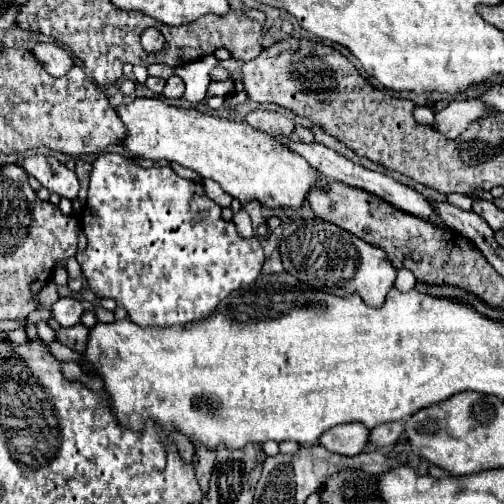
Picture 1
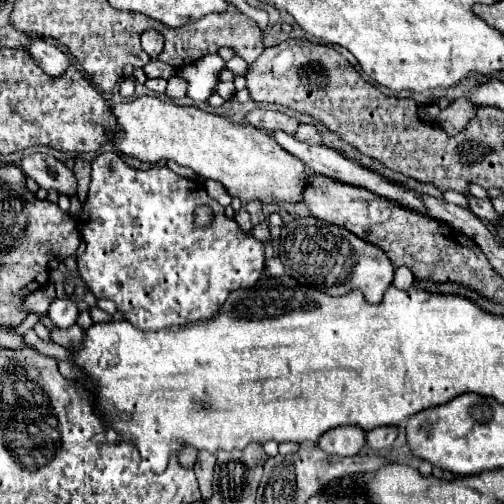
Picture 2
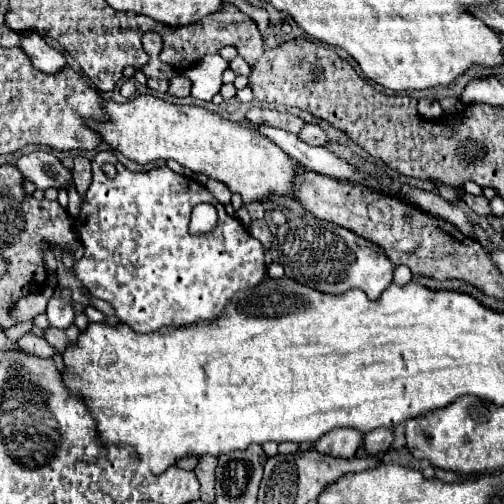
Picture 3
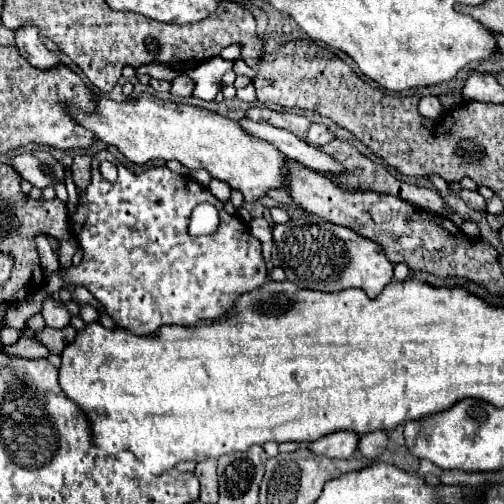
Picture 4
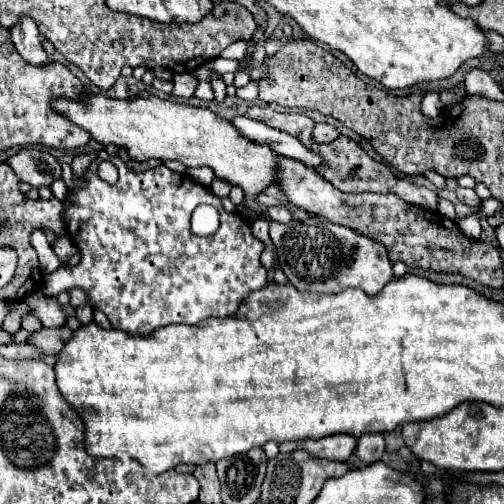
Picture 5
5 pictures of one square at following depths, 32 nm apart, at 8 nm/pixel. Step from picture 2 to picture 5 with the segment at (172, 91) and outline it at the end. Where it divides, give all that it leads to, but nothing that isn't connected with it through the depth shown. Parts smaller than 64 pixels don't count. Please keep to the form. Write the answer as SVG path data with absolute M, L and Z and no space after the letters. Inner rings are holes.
M184 74L184 76L174 76L174 96L180 96L180 98L190 98L194 94L194 90L198 88L198 80L190 74Z

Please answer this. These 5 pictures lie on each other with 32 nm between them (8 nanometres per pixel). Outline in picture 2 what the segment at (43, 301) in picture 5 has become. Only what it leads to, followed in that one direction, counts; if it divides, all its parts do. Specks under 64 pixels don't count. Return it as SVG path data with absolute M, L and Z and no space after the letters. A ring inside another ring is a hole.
M56 298L52 300L50 308L48 308L48 318L58 326L58 328L68 328L76 322L78 316L78 308L76 302L70 298Z

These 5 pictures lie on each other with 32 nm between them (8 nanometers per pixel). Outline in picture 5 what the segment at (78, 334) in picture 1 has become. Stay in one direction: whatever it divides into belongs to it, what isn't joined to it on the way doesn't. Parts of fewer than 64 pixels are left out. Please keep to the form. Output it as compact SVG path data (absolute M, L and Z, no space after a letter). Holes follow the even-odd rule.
M62 326L62 328L42 328L38 332L32 332L28 336L28 344L40 350L42 354L56 354L64 346L66 340L70 340L72 330Z

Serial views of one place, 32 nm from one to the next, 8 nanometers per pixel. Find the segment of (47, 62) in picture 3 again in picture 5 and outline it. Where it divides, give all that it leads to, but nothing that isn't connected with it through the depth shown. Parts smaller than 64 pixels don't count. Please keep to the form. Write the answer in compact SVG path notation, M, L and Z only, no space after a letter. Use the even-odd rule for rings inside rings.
M22 16L18 20L18 24L12 26L10 34L12 34L12 42L14 42L18 54L24 60L28 60L30 64L52 62L52 58L46 56L46 52L42 50L42 42L40 42L40 36L38 36L38 26L30 16Z

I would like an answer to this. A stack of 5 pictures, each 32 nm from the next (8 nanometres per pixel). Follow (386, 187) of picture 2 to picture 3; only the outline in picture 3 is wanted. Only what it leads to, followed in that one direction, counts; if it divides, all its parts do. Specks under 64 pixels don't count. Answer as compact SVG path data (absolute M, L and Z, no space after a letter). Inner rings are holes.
M248 124L252 130L256 130L260 136L266 136L268 140L272 140L280 150L284 150L288 156L292 156L294 160L298 160L306 170L318 172L318 174L326 174L330 178L348 178L348 180L358 180L362 184L366 184L368 188L378 190L378 184L374 180L366 180L362 174L358 174L350 164L346 164L344 160L340 160L338 156L334 156L332 152L328 152L326 148L316 148L316 146L308 146L306 142L302 142L296 134L290 134L286 130L280 128L272 128L268 124Z

